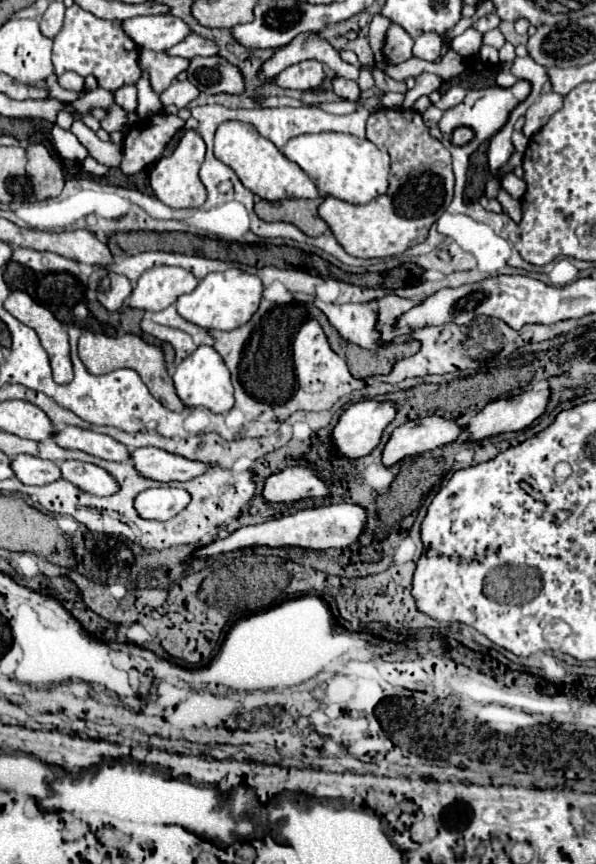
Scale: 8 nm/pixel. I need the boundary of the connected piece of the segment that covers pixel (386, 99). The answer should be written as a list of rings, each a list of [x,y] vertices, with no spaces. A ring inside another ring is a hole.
[[[385,93],[381,97],[381,103],[385,109],[399,109],[403,103],[403,95],[401,93]]]

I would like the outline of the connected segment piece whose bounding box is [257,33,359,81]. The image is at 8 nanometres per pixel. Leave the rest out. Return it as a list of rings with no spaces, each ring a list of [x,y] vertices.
[[[299,33],[289,45],[275,49],[273,57],[269,57],[267,61],[261,63],[257,77],[271,79],[271,77],[279,75],[283,69],[287,69],[289,65],[305,61],[305,59],[315,59],[315,61],[323,63],[331,73],[335,73],[339,77],[353,79],[353,81],[357,81],[357,77],[359,77],[359,69],[345,63],[339,57],[339,53],[331,47],[331,43],[321,39],[317,33]]]

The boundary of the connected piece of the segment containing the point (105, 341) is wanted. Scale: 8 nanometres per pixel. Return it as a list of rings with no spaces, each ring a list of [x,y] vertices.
[[[85,331],[81,337],[79,337],[79,359],[83,361],[85,369],[91,373],[91,375],[105,375],[105,373],[111,373],[115,369],[133,369],[139,373],[139,377],[143,379],[143,383],[147,385],[149,393],[161,403],[165,405],[167,409],[175,411],[175,413],[181,413],[185,409],[185,405],[181,403],[181,399],[177,397],[175,389],[173,389],[173,381],[165,369],[165,361],[163,361],[163,351],[155,345],[149,345],[145,343],[141,337],[137,335],[123,335],[123,337],[105,337],[105,335],[99,335],[99,333],[91,333],[91,331]]]

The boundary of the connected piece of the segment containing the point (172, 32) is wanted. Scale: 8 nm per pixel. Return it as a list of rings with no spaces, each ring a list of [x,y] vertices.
[[[143,15],[121,21],[123,33],[141,49],[165,51],[189,35],[189,27],[173,15]]]

